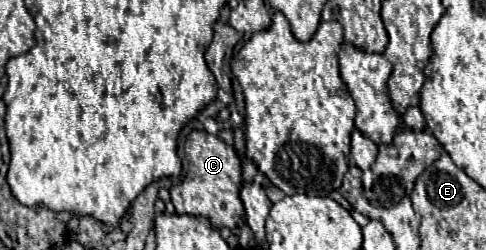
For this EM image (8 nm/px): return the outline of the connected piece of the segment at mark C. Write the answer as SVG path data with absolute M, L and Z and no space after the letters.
M192 131L186 137L184 151L188 159L188 173L178 185L170 189L174 207L180 211L180 203L182 203L184 213L204 215L218 229L238 227L244 217L244 207L238 195L238 187L242 183L242 171L240 171L240 159L236 157L236 151L230 145L226 145L220 137L210 135L206 131Z

